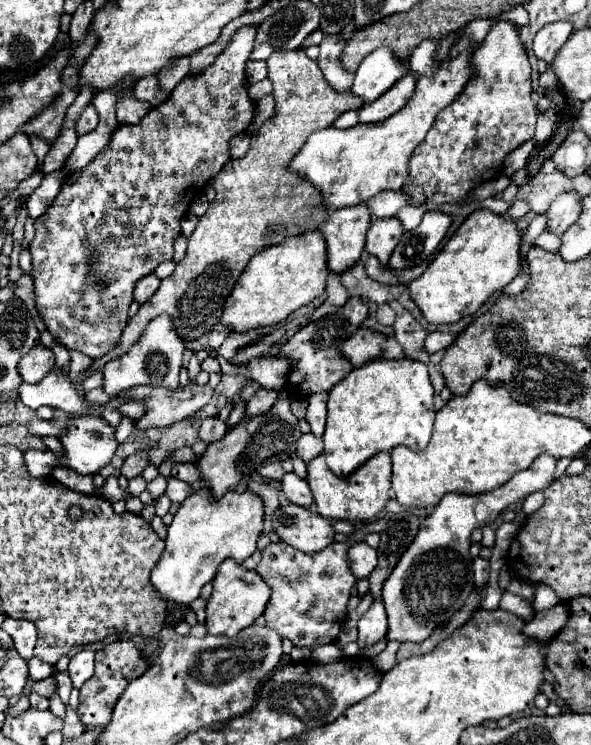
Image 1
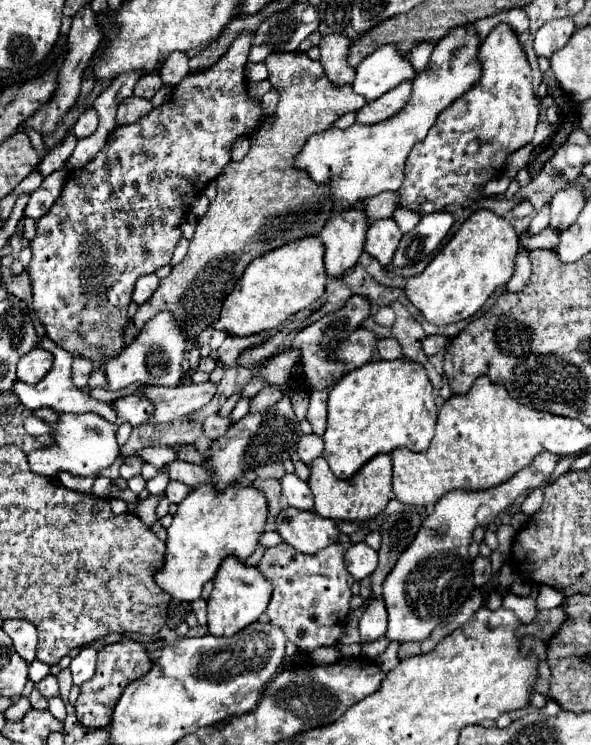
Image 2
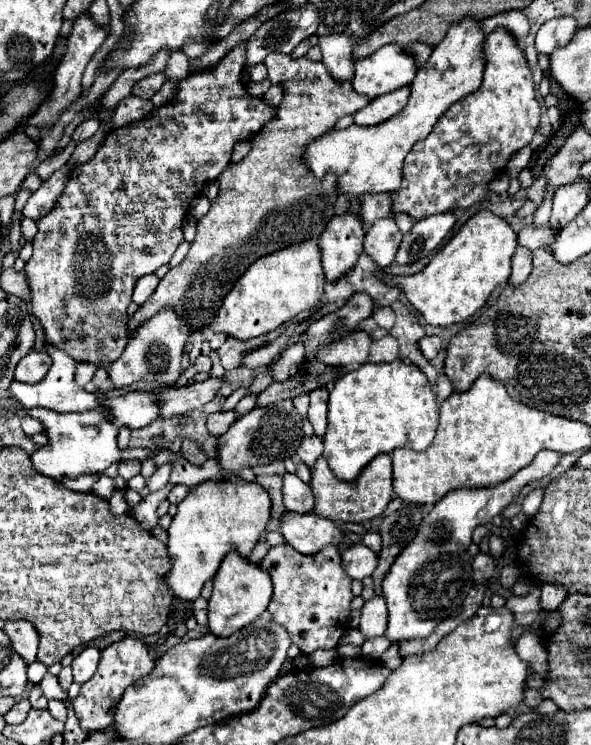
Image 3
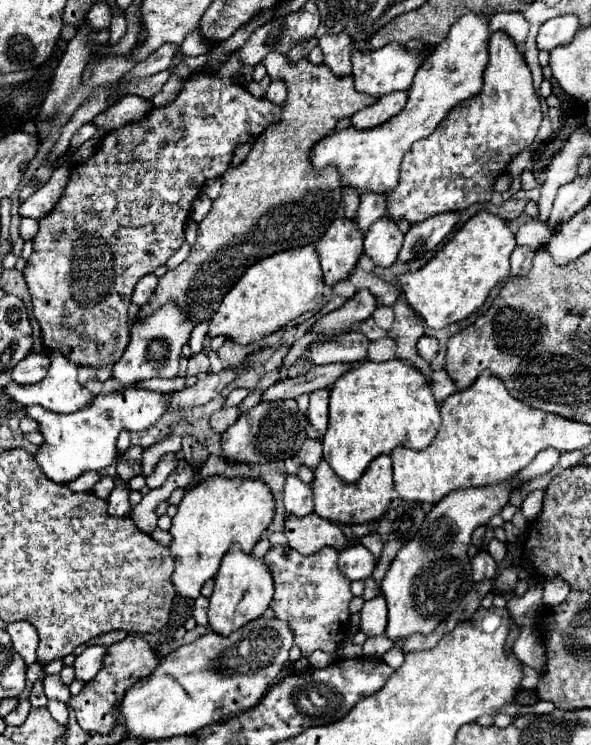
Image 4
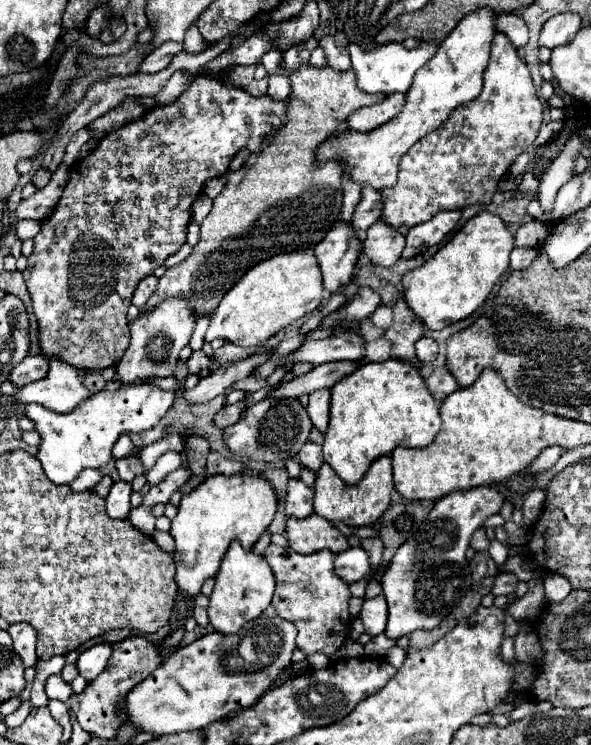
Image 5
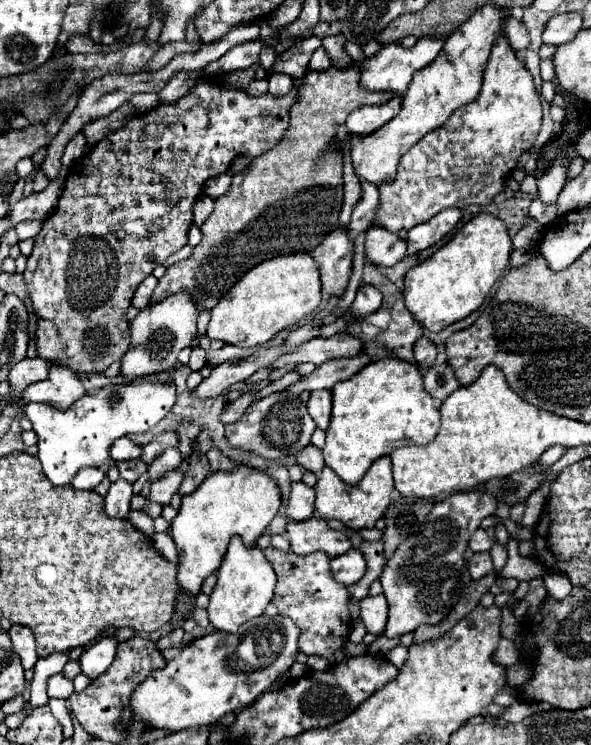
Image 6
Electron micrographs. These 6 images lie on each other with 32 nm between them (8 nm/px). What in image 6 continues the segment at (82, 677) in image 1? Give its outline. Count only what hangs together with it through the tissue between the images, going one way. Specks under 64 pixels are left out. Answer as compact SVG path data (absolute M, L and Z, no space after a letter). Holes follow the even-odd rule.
M102 638L100 642L84 650L84 654L80 656L82 674L88 676L90 680L100 676L112 664L112 658L116 654L116 644L118 642L114 638Z

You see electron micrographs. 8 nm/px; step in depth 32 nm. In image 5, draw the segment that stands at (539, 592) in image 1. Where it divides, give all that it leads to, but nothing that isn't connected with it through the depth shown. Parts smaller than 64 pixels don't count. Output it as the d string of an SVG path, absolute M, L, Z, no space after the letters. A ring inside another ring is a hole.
M560 574L544 576L544 590L546 590L546 604L554 604L566 598L566 594L572 590L570 582Z

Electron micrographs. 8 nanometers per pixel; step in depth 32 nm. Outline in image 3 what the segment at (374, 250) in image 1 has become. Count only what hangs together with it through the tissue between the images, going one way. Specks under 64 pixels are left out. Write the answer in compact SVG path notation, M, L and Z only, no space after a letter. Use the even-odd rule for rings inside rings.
M382 218L368 228L364 238L364 252L372 256L372 260L380 268L386 268L394 262L400 240L402 240L402 232L396 226L394 218Z

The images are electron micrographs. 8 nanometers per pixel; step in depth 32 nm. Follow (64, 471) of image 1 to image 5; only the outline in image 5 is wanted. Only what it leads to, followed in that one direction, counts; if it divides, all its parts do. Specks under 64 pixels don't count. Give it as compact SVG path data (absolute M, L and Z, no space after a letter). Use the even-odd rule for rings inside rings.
M82 472L82 474L70 484L70 488L72 488L74 492L86 492L86 490L92 490L100 480L102 480L102 472Z

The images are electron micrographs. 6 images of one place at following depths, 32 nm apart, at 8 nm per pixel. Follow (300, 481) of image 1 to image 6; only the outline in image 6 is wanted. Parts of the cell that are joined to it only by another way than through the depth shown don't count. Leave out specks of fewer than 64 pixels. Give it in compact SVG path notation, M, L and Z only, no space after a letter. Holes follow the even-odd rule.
M292 482L286 516L292 520L308 520L312 514L314 514L314 488L306 486L304 482Z

